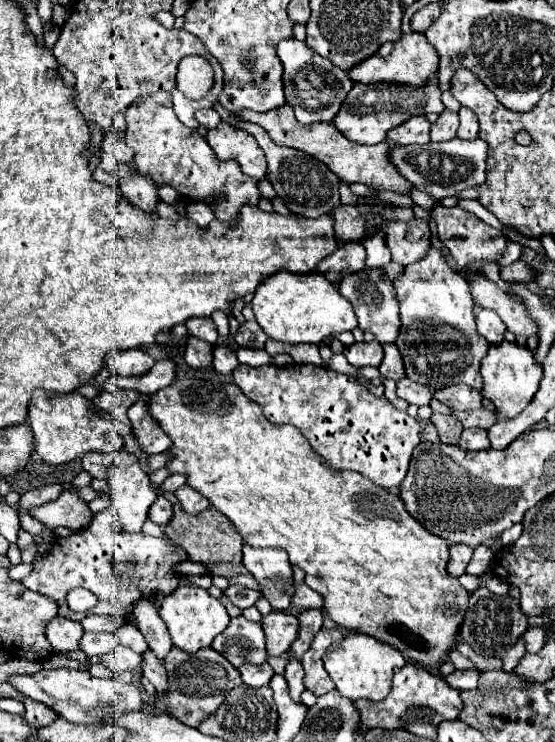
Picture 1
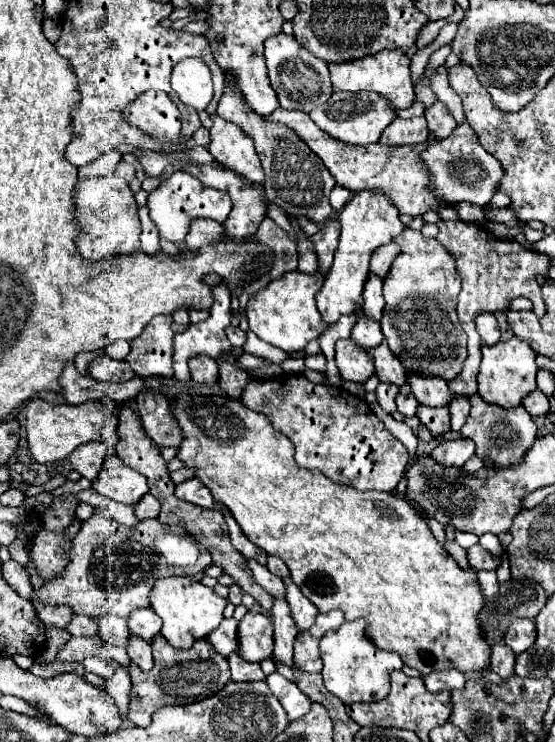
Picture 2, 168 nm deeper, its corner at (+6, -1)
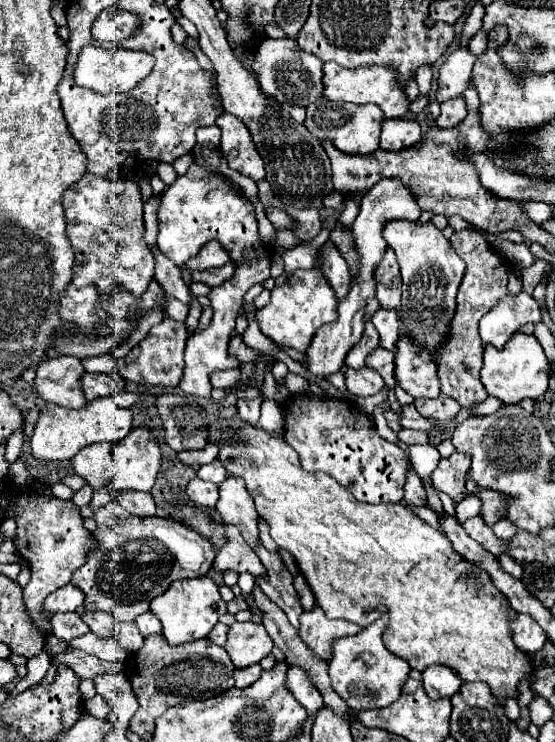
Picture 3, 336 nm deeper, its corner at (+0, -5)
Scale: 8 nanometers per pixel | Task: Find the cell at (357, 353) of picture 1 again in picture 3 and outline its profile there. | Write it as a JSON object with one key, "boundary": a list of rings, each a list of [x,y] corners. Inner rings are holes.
{"boundary":[[[370,367],[346,371],[346,389],[356,397],[376,395],[382,387],[384,387],[382,377],[378,373],[374,373],[374,369],[370,369]]]}

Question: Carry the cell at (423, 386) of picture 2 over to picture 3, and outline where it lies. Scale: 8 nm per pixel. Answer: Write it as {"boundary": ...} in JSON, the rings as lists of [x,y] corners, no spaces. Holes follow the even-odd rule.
{"boundary":[[[402,333],[400,341],[396,343],[396,381],[398,385],[410,393],[412,397],[426,397],[434,399],[440,395],[440,381],[436,373],[436,363],[428,359],[426,353],[422,353],[420,347],[410,341],[406,333]]]}

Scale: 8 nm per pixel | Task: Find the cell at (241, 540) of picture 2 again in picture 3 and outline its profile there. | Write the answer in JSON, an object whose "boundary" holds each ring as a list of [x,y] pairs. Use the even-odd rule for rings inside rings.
{"boundary":[[[226,477],[226,481],[220,483],[220,499],[216,503],[216,511],[224,523],[234,525],[242,533],[250,547],[262,545],[254,501],[250,501],[250,495],[238,477]]]}

